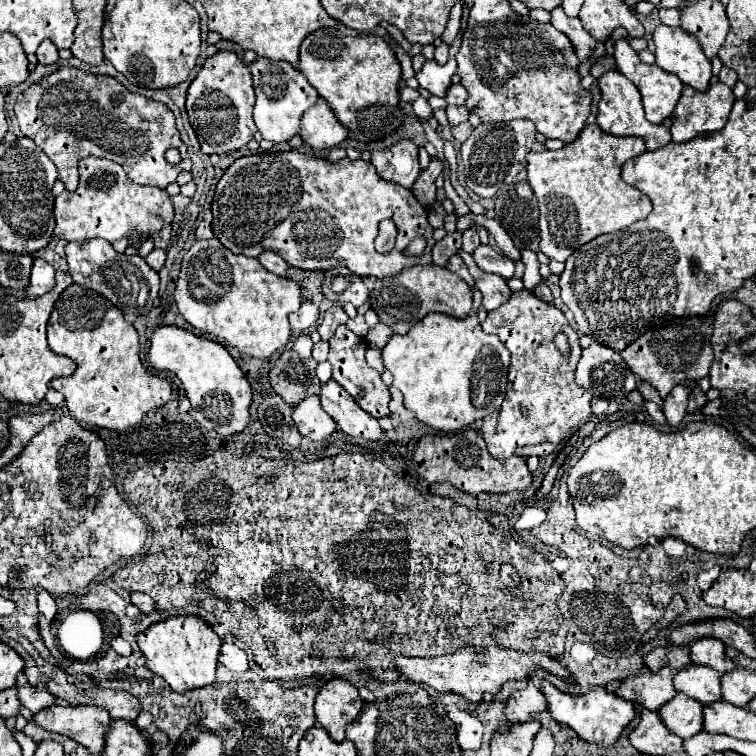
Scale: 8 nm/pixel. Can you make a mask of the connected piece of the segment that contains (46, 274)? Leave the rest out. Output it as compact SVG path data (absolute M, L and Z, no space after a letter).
M36 258L32 266L32 274L30 274L30 286L26 288L24 294L28 298L38 298L50 292L52 286L54 286L54 268L46 260Z

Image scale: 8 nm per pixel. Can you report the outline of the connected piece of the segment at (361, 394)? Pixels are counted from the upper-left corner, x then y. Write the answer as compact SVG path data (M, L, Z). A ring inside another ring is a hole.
M340 326L334 336L330 338L330 354L328 354L328 362L332 364L332 376L334 380L358 402L360 408L364 408L366 412L370 412L376 418L388 416L388 402L390 402L390 392L388 386L382 382L380 374L376 370L372 370L366 364L364 358L366 352L366 342L364 338L356 336L354 332L350 332L346 326Z

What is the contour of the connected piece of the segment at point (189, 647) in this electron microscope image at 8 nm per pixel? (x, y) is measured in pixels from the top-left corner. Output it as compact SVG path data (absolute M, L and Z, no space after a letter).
M174 616L150 626L136 636L138 648L146 658L146 668L164 678L172 690L188 692L214 682L216 662L220 654L220 636L198 616Z

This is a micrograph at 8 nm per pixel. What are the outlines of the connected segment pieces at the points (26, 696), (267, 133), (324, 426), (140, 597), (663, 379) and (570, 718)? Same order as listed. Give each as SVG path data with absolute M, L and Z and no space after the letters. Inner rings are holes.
M16 684L16 688L20 692L22 706L26 706L30 712L40 712L40 710L56 704L56 698L48 690L38 690L38 688L30 686L30 684L26 684L26 686Z
M256 58L250 64L250 72L256 92L254 122L262 138L270 142L288 142L294 134L300 132L300 118L312 104L316 104L318 92L308 84L302 72L290 66L288 62L272 62L268 58Z
M310 396L302 400L294 408L292 418L294 418L298 432L310 440L324 440L336 430L336 422L332 420L332 416L328 416L322 410L318 396Z
M132 594L132 604L142 612L142 614L150 614L154 610L154 600L148 594Z
M712 314L702 318L676 318L670 324L648 330L644 336L634 340L626 350L622 350L622 358L638 380L652 384L658 390L660 398L666 398L676 384L708 376L714 358L710 348L710 336Z
M544 680L542 686L544 686L544 696L548 700L548 710L550 710L552 718L556 718L560 724L566 724L568 728L572 728L582 740L598 744L598 746L612 746L620 738L624 728L636 716L632 702L622 700L620 696L608 692L606 688L594 688L592 692L582 694L582 696L570 696L556 688L548 688L548 680Z

